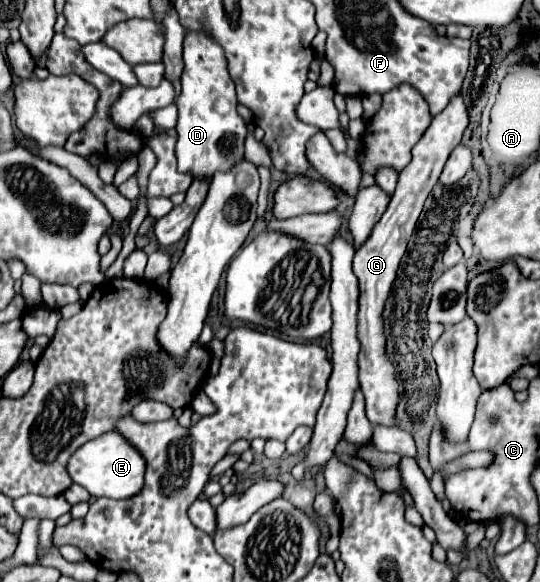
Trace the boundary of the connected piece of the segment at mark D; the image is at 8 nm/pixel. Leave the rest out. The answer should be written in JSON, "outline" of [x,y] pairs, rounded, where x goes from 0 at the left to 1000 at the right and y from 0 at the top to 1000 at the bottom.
{"outline":[[[346,60],[339,74],[343,119],[335,129],[335,163],[328,170],[328,277],[331,294],[350,297],[357,308],[391,311],[402,294],[428,294],[450,277],[450,249],[457,215],[439,194],[435,146],[420,129],[413,84],[391,74],[383,60]]]}

